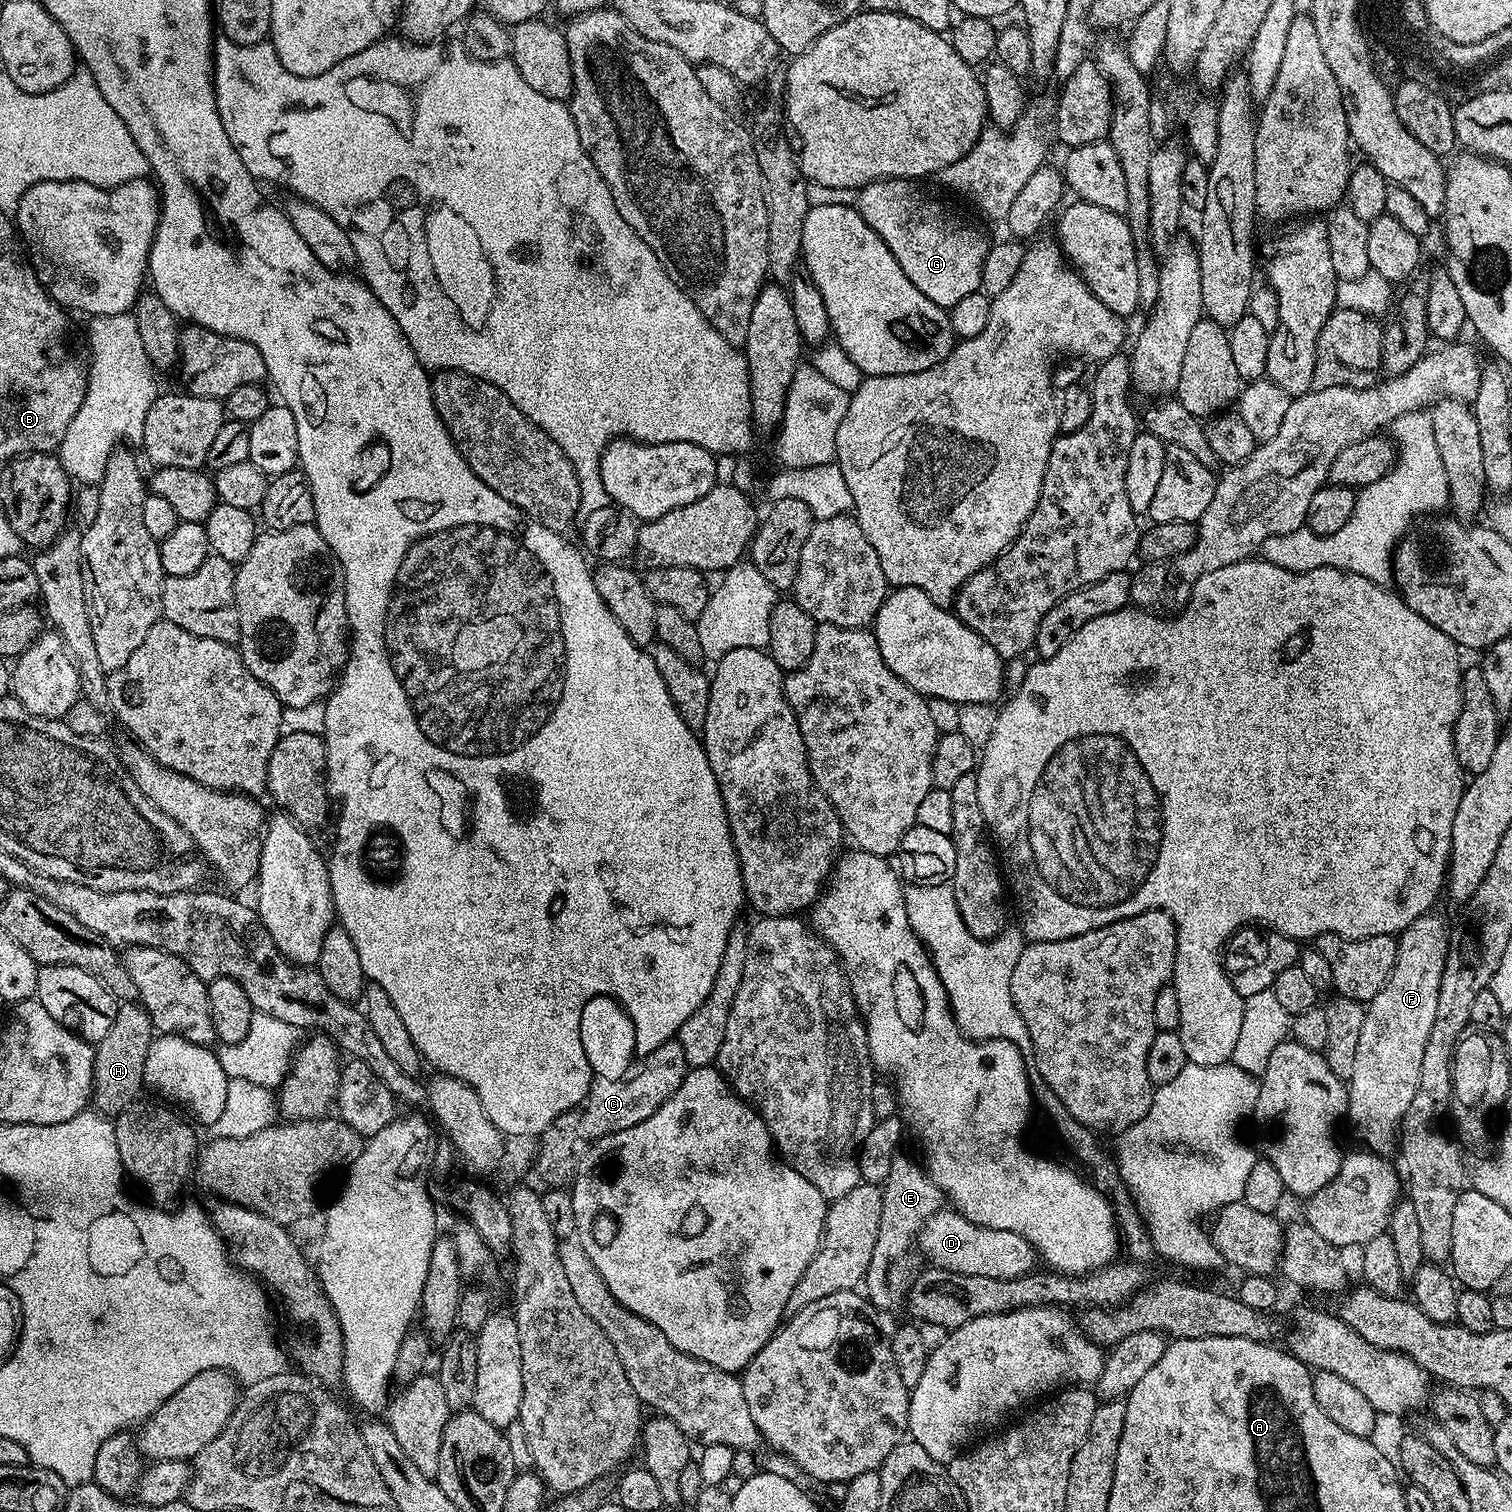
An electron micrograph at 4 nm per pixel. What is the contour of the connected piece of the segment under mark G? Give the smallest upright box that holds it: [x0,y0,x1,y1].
[858,178,990,310]

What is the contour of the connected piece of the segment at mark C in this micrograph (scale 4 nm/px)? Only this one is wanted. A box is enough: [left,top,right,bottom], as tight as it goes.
[579,1039,690,1142]

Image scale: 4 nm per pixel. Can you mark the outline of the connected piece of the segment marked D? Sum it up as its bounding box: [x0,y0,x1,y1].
[918,1210,1038,1280]

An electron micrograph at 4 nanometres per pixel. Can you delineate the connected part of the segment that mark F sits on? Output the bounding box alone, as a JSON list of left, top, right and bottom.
[1347,914,1450,1158]

